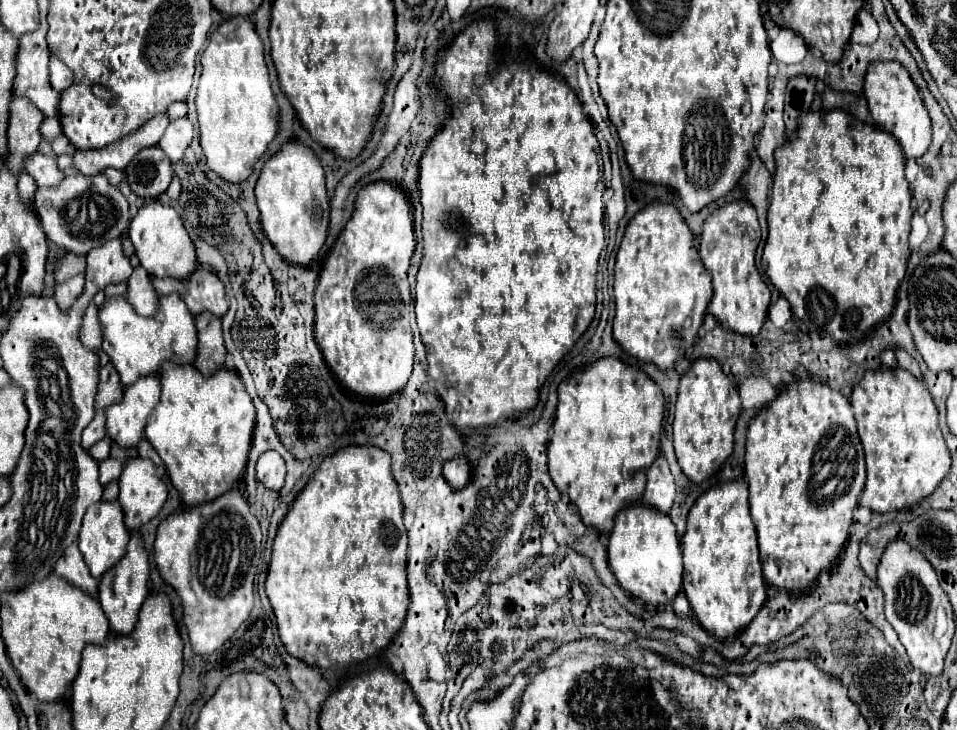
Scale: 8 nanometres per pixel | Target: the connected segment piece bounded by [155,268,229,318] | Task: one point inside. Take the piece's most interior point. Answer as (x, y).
(205, 293)

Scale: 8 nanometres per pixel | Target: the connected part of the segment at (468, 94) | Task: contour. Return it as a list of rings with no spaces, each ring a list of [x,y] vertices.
[[[493,20],[473,22],[463,34],[459,34],[449,48],[439,52],[437,64],[437,88],[447,90],[451,100],[451,116],[443,128],[435,134],[421,158],[419,170],[419,194],[423,204],[423,260],[417,272],[415,286],[415,312],[421,330],[421,342],[427,350],[427,376],[433,380],[439,398],[445,404],[447,418],[453,426],[461,426],[461,436],[469,438],[473,430],[485,428],[499,420],[515,418],[521,412],[529,412],[539,402],[539,390],[553,368],[563,356],[575,346],[575,342],[589,328],[595,314],[595,292],[597,292],[597,260],[603,248],[603,190],[601,168],[599,168],[599,142],[593,132],[591,120],[585,116],[577,94],[569,84],[539,68],[537,64],[511,62],[499,64],[495,58],[497,34]]]

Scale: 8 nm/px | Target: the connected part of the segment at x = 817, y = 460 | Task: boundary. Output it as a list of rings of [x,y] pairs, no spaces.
[[[809,378],[783,388],[777,398],[749,422],[745,476],[765,582],[791,594],[811,592],[821,572],[833,570],[835,562],[841,558],[849,540],[853,512],[865,488],[863,446],[857,436],[857,422],[849,400],[831,384],[811,382]]]

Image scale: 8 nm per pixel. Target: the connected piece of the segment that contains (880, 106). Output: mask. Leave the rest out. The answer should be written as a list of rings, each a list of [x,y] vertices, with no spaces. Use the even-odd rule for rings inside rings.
[[[873,62],[865,76],[865,98],[875,126],[893,134],[907,158],[921,158],[931,142],[931,120],[909,72],[899,62]]]

